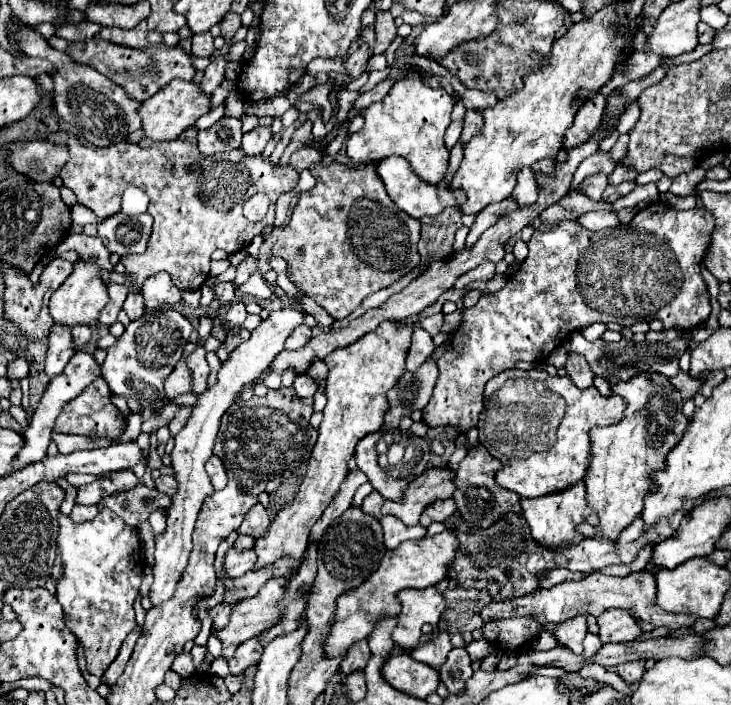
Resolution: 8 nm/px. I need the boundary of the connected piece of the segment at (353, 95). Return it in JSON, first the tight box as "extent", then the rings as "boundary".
{"extent":[334,90,359,129],"boundary":[[[341,90],[338,93],[337,98],[339,103],[339,111],[337,114],[337,121],[334,126],[335,128],[338,129],[343,124],[344,120],[347,117],[347,113],[353,107],[353,103],[357,99],[357,95],[359,95],[357,91],[348,90]]]}

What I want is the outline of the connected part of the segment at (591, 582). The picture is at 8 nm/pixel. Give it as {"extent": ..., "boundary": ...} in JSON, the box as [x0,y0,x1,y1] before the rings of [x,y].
{"extent":[484,571,698,629],"boundary":[[[596,571],[596,573],[586,575],[580,581],[566,581],[566,583],[554,585],[552,589],[538,589],[536,593],[528,593],[524,597],[512,597],[500,603],[494,601],[484,607],[484,621],[508,619],[508,617],[536,617],[540,625],[548,625],[548,623],[562,623],[582,613],[598,617],[600,613],[612,607],[626,609],[632,617],[648,621],[654,627],[668,627],[668,629],[690,627],[698,619],[698,617],[692,617],[690,613],[668,613],[660,609],[656,605],[656,579],[654,579],[654,573],[650,571],[638,571],[626,577],[606,577],[600,571]]]}

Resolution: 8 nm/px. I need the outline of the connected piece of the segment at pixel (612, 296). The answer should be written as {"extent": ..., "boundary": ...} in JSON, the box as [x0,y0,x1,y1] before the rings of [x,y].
{"extent":[422,201,714,431],"boundary":[[[656,201],[656,203],[650,203],[648,207],[636,211],[636,215],[632,217],[632,221],[628,225],[618,225],[618,227],[608,227],[608,229],[600,229],[600,231],[588,231],[584,227],[580,227],[576,221],[562,221],[558,223],[556,227],[538,227],[528,243],[528,257],[524,259],[524,263],[520,265],[520,269],[508,279],[508,283],[504,285],[504,289],[500,289],[498,293],[492,293],[492,295],[482,295],[478,299],[478,303],[474,307],[468,307],[462,311],[462,323],[460,327],[452,333],[450,337],[450,349],[438,359],[438,371],[440,371],[440,377],[438,377],[438,383],[436,383],[436,389],[434,389],[434,395],[432,395],[432,401],[426,405],[426,409],[422,411],[422,421],[428,425],[428,427],[438,427],[438,425],[460,425],[462,431],[468,431],[472,429],[476,423],[478,423],[478,415],[482,411],[482,403],[484,403],[484,385],[496,375],[496,373],[502,373],[506,369],[512,369],[518,361],[530,361],[530,363],[536,363],[536,361],[542,361],[546,359],[558,345],[560,345],[560,339],[572,331],[582,331],[586,327],[590,327],[592,323],[618,323],[622,327],[630,327],[638,321],[650,321],[650,319],[660,319],[664,323],[666,329],[682,329],[682,331],[690,331],[694,329],[696,325],[700,325],[702,321],[708,319],[712,307],[710,307],[710,295],[708,295],[708,287],[700,275],[700,261],[710,245],[710,235],[714,231],[714,217],[710,211],[706,209],[690,209],[690,211],[674,211],[674,209],[666,209],[666,203],[662,201]]]}

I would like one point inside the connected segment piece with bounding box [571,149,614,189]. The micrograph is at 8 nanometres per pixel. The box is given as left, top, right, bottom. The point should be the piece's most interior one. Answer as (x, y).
(600, 162)

